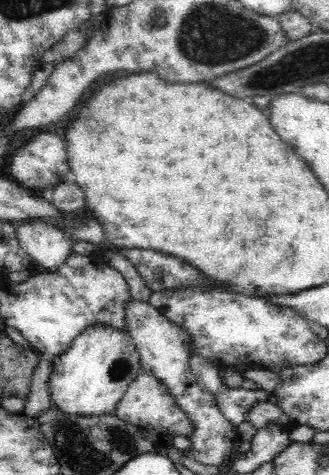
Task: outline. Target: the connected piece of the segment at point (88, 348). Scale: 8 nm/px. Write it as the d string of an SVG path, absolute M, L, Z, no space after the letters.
M92 325L70 347L52 358L48 391L51 403L65 415L115 415L116 405L141 370L140 355L128 332L117 327Z

